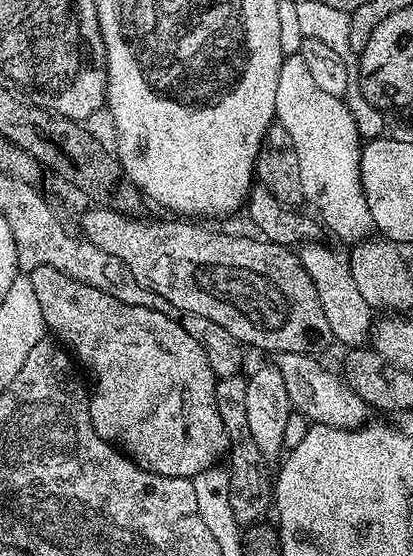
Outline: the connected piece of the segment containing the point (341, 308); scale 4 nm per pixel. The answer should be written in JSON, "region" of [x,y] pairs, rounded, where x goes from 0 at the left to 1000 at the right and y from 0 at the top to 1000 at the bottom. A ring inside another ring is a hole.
{"region":[[[746,433],[722,446],[719,457],[729,477],[758,505],[768,531],[777,534],[777,552],[787,556],[787,570],[797,576],[801,608],[814,619],[833,617],[833,626],[857,628],[891,615],[903,586],[903,554],[889,547],[884,534],[864,520],[864,505],[855,505],[847,471],[831,466],[782,433]]]}

